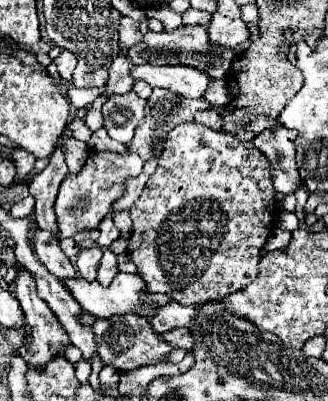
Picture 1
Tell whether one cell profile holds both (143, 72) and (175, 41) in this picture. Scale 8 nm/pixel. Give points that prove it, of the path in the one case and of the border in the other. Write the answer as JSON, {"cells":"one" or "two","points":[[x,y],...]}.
{"cells":"two","points":[[134,66],[142,64],[153,64],[156,66],[184,65],[194,67],[212,79]]}

